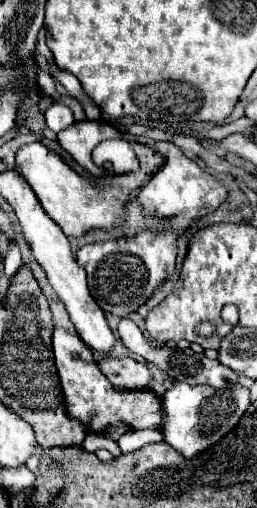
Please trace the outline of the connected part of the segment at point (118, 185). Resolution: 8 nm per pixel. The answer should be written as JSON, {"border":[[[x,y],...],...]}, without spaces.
{"border":[[[28,143],[16,153],[16,167],[38,195],[38,201],[42,203],[44,211],[62,227],[62,231],[68,237],[82,237],[92,229],[112,231],[120,227],[124,223],[124,211],[130,193],[134,189],[140,189],[162,165],[162,157],[154,149],[140,143],[136,143],[136,157],[140,161],[138,171],[120,173],[120,175],[112,173],[94,183],[86,177],[80,177],[68,163],[62,161],[60,155],[50,151],[46,145]]]}

